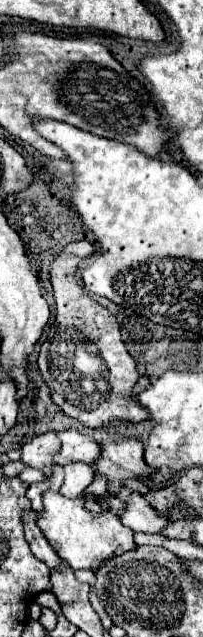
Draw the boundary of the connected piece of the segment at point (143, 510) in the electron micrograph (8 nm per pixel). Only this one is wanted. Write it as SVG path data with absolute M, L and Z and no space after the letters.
M136 491L130 493L126 507L120 513L120 521L132 531L142 531L142 533L160 533L162 527L168 525L168 519L156 515L156 511Z

